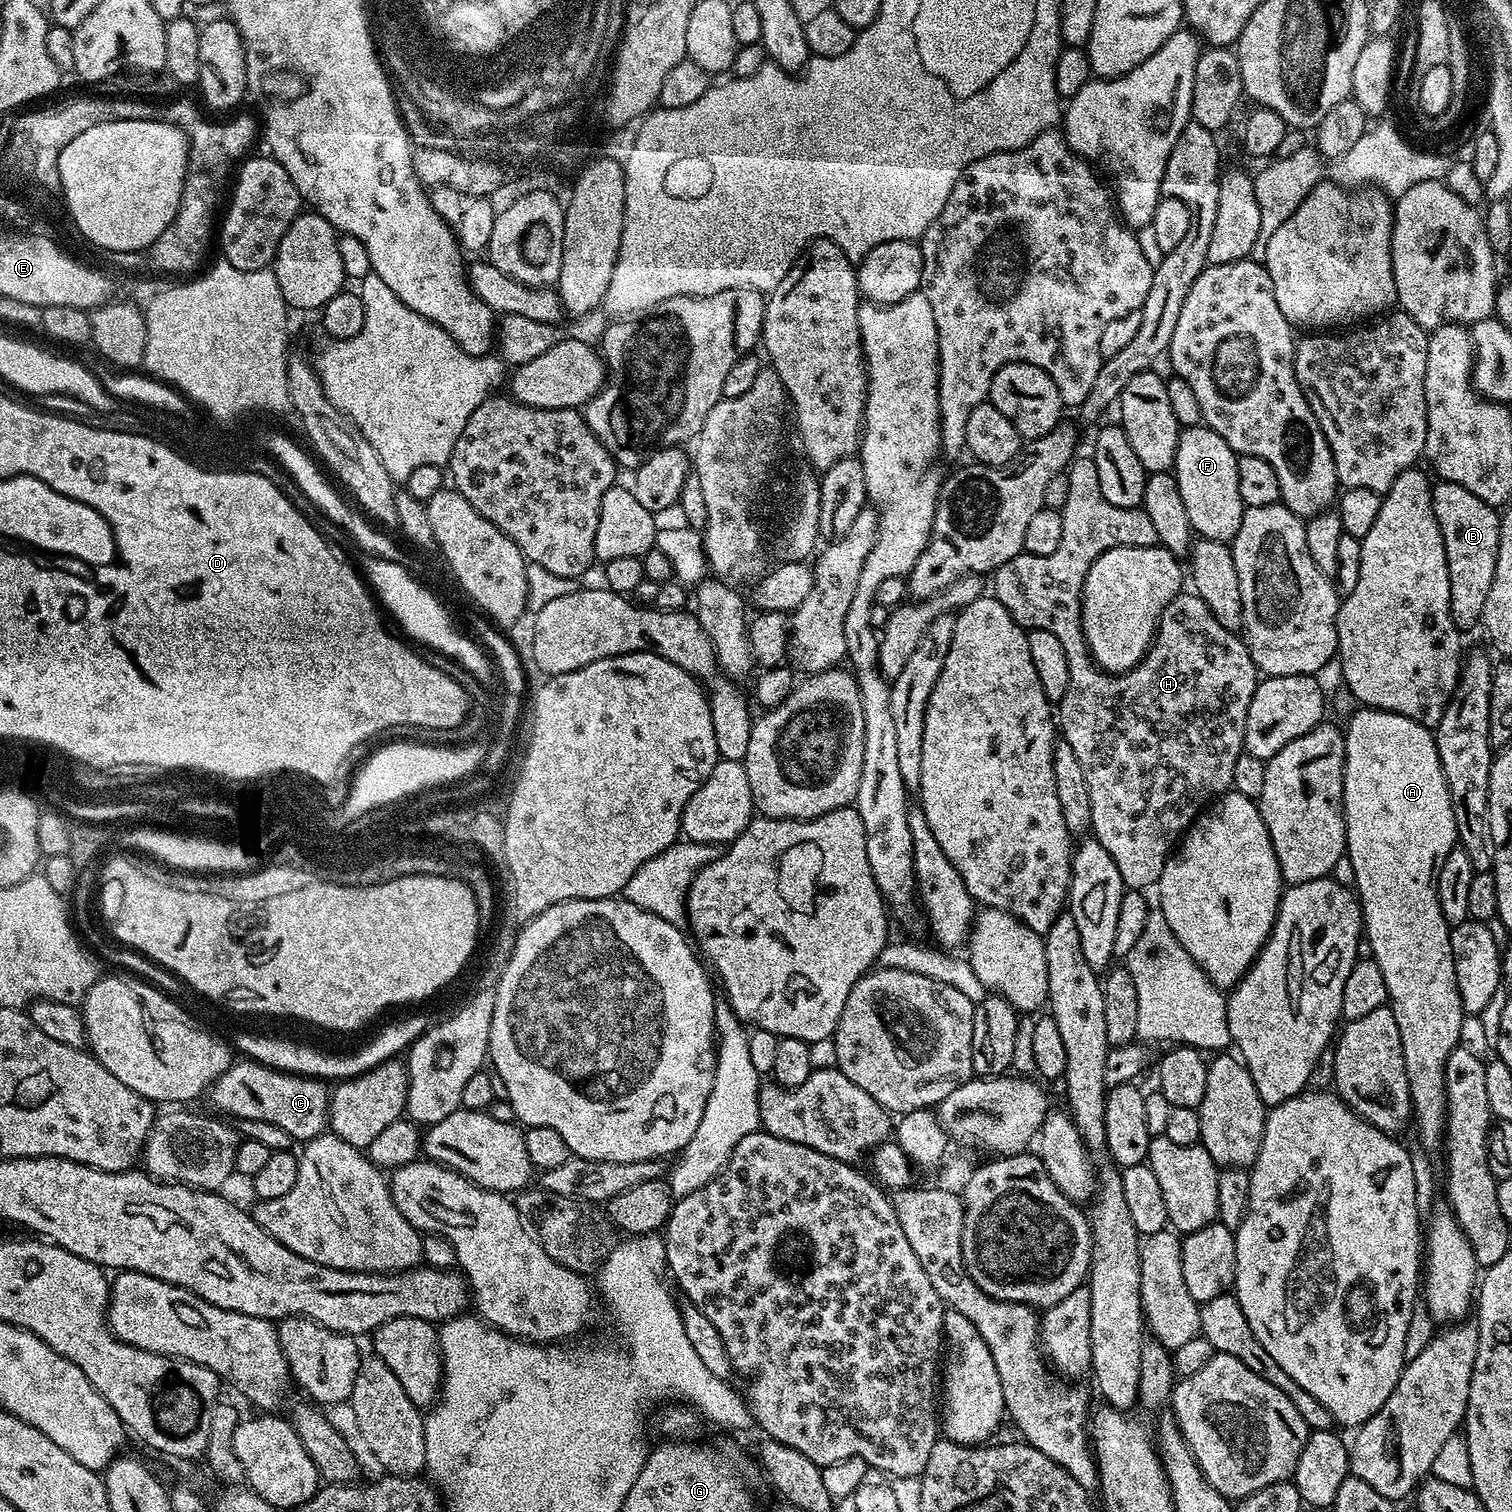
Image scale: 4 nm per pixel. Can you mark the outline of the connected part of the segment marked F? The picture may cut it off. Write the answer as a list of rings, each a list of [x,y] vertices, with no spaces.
[[[1197,426],[1181,431],[1180,441],[1176,447],[1174,475],[1178,482],[1178,490],[1182,490],[1182,502],[1186,506],[1188,525],[1197,537],[1231,542],[1238,534],[1238,526],[1242,526],[1245,507],[1242,494],[1238,494],[1237,459],[1237,453],[1233,452],[1232,447],[1213,428]]]

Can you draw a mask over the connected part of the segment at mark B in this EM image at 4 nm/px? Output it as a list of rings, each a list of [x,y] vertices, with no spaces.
[[[1437,479],[1432,485],[1434,518],[1442,530],[1446,546],[1446,562],[1450,574],[1450,614],[1457,628],[1467,630],[1481,623],[1482,606],[1493,581],[1494,564],[1498,555],[1500,516],[1493,505],[1482,502],[1478,494],[1470,494],[1466,486]]]

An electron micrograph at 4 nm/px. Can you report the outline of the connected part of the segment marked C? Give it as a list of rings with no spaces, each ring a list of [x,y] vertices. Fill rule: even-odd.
[[[244,1058],[234,1062],[226,1070],[226,1074],[222,1074],[222,1078],[213,1082],[211,1096],[213,1106],[218,1111],[225,1112],[220,1113],[225,1117],[274,1122],[274,1126],[282,1126],[282,1130],[286,1130],[286,1134],[290,1134],[296,1142],[313,1140],[329,1127],[330,1088],[324,1080],[280,1072],[255,1060]]]

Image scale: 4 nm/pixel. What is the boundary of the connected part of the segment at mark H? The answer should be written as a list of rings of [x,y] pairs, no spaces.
[[[1080,454],[1068,465],[1068,477],[1070,478],[1070,490],[1066,497],[1066,506],[1062,509],[1062,543],[1058,545],[1058,550],[1054,554],[1045,556],[1030,556],[1021,554],[1010,558],[1001,568],[996,569],[990,576],[990,592],[996,597],[1006,610],[1025,630],[1037,628],[1038,630],[1050,630],[1058,642],[1062,642],[1062,647],[1066,650],[1066,662],[1070,665],[1070,686],[1066,690],[1066,698],[1062,698],[1058,705],[1058,732],[1066,742],[1070,742],[1078,762],[1082,765],[1082,770],[1086,773],[1086,786],[1090,790],[1090,810],[1092,811],[1091,835],[1102,846],[1106,846],[1106,854],[1114,858],[1114,866],[1118,866],[1118,874],[1122,874],[1122,882],[1128,890],[1148,890],[1148,887],[1159,885],[1160,875],[1166,866],[1169,856],[1181,843],[1182,837],[1191,828],[1193,820],[1205,811],[1206,806],[1212,801],[1223,796],[1225,792],[1232,788],[1234,778],[1234,762],[1238,762],[1240,753],[1244,751],[1244,735],[1246,734],[1246,714],[1250,710],[1250,698],[1254,698],[1254,690],[1258,683],[1258,673],[1256,663],[1250,658],[1250,650],[1243,639],[1235,632],[1228,632],[1226,626],[1218,623],[1218,618],[1210,614],[1210,606],[1202,602],[1202,598],[1195,594],[1181,594],[1162,610],[1160,626],[1156,630],[1156,638],[1149,646],[1147,654],[1131,668],[1129,672],[1113,674],[1104,671],[1096,665],[1088,650],[1088,643],[1082,630],[1082,594],[1084,593],[1084,583],[1086,574],[1090,574],[1090,566],[1106,550],[1111,548],[1150,548],[1157,543],[1154,534],[1154,525],[1150,523],[1150,518],[1142,514],[1140,508],[1115,508],[1102,498],[1102,486],[1098,486],[1098,466],[1091,455]]]

